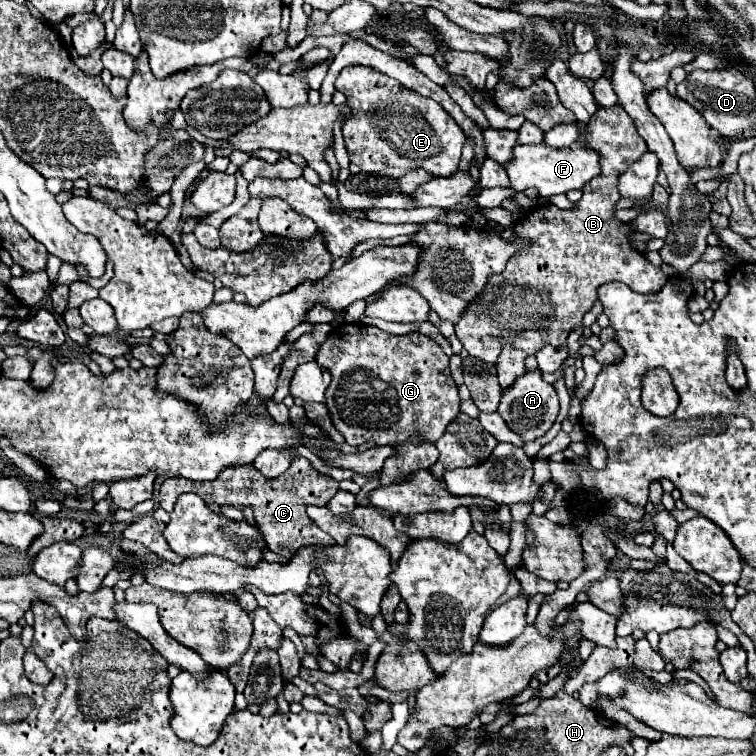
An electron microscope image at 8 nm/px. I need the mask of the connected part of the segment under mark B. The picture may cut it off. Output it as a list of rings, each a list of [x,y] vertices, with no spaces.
[[[620,104],[612,108],[598,108],[597,112],[588,122],[588,144],[600,152],[600,166],[602,172],[598,178],[590,180],[582,188],[584,196],[578,202],[574,210],[560,210],[556,206],[534,206],[524,212],[524,220],[516,224],[516,232],[528,236],[532,240],[532,248],[516,252],[508,262],[502,274],[492,276],[482,290],[482,294],[468,306],[460,322],[456,324],[456,336],[464,344],[470,356],[480,358],[488,364],[498,362],[498,352],[500,352],[500,340],[508,338],[516,348],[522,348],[526,354],[534,354],[542,344],[554,344],[560,346],[566,342],[570,330],[578,326],[584,318],[584,314],[592,308],[596,300],[596,290],[600,284],[620,280],[626,286],[630,286],[634,292],[658,292],[666,284],[666,276],[662,274],[660,268],[650,264],[644,254],[636,252],[630,246],[630,226],[622,224],[614,218],[614,204],[620,200],[618,194],[618,176],[626,172],[626,168],[638,160],[644,152],[648,152],[646,142],[638,136],[636,126],[628,114],[620,108]]]

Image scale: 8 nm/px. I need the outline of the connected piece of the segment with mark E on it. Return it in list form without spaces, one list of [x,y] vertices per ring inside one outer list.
[[[362,64],[346,66],[340,72],[336,90],[348,98],[354,114],[354,118],[344,122],[342,134],[350,162],[360,166],[360,170],[380,172],[382,166],[396,166],[406,170],[424,168],[434,176],[458,172],[466,136],[456,120],[434,100],[418,96],[418,92],[402,88],[398,80]]]

